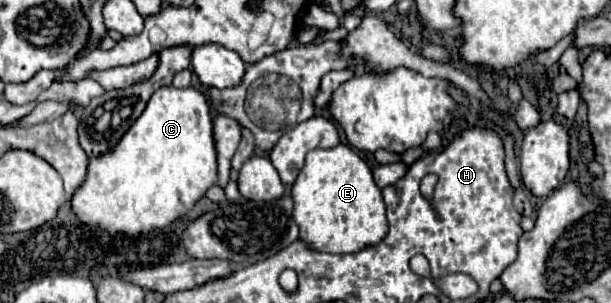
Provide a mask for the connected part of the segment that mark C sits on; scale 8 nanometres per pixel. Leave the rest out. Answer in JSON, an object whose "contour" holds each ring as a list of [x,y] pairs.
{"contour":[[[158,88],[124,138],[100,158],[92,158],[86,182],[72,196],[76,216],[106,232],[146,234],[170,226],[218,182],[212,108],[202,88]]]}

